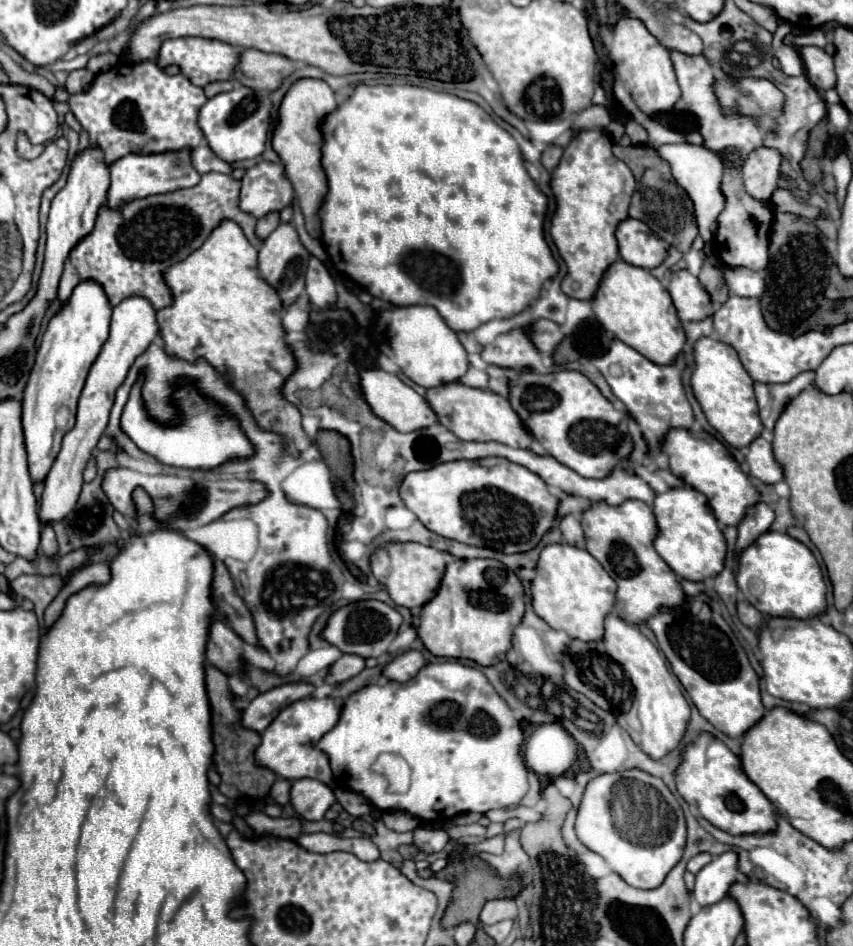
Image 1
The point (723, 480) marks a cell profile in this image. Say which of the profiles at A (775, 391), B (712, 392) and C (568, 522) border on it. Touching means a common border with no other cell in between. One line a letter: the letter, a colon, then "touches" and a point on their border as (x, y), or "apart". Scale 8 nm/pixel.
A: apart
B: touches (727, 445)
C: apart

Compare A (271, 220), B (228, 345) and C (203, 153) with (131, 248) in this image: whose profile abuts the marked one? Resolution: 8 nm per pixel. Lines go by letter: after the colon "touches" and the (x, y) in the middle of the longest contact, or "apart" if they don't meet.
A: touches (255, 231)
B: touches (197, 249)
C: touches (217, 171)

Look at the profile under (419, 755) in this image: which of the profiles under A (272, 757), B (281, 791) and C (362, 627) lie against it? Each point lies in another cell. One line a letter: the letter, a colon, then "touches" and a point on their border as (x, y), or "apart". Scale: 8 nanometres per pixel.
A: touches (321, 738)
B: apart
C: apart

